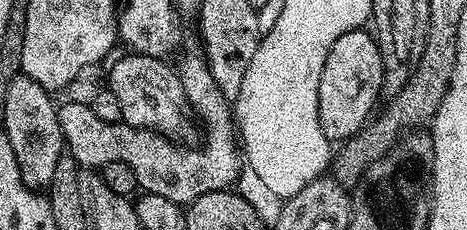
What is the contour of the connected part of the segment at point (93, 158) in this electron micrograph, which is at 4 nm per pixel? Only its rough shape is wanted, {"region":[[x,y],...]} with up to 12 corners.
{"region":[[206,58],[176,72],[206,138],[104,123],[57,106],[79,166],[128,163],[139,190],[183,207],[237,182],[240,141]]}

